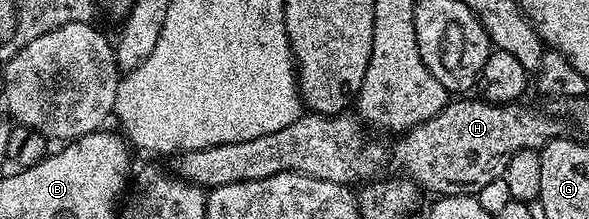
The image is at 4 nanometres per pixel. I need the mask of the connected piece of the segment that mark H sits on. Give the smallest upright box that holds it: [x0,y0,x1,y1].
[392,98,561,196]

